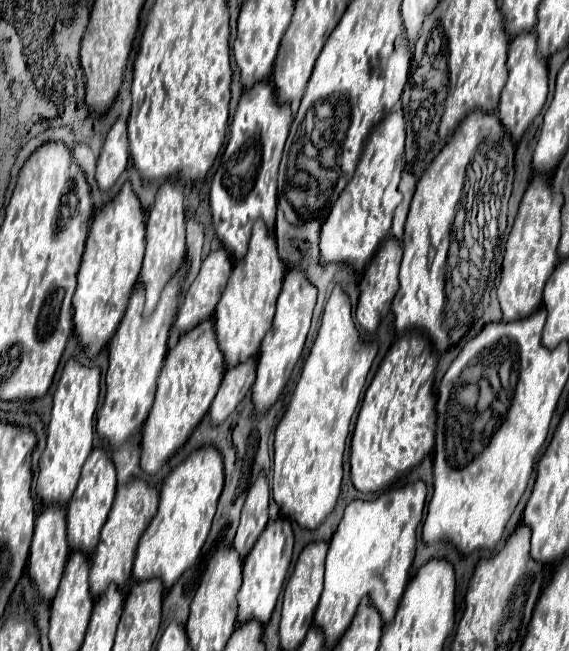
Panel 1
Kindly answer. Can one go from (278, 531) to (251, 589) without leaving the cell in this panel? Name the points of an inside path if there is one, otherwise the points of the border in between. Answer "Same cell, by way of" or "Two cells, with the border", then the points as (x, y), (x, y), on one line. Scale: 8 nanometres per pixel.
Same cell, by way of (274, 546), (263, 572), (262, 592)

